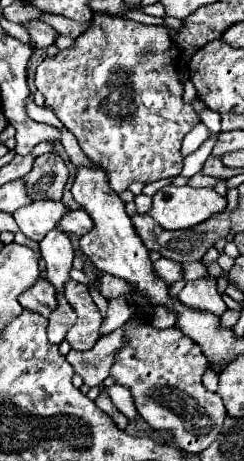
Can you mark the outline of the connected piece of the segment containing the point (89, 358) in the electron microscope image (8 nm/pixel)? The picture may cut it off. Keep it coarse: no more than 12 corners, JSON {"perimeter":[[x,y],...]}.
{"perimeter":[[118,327],[66,359],[88,387],[102,385],[126,343]]}

